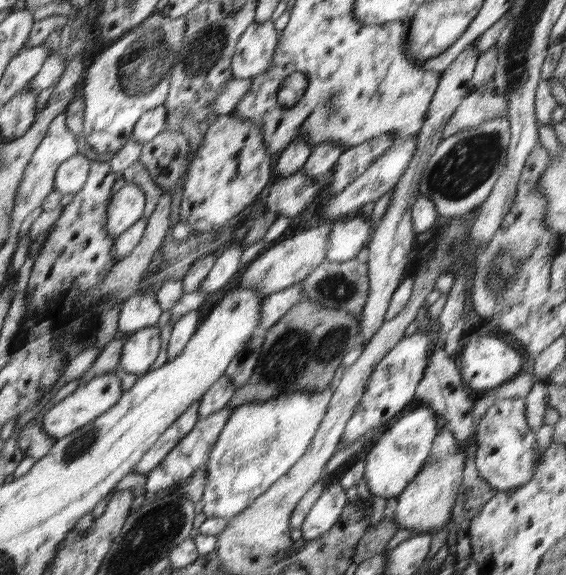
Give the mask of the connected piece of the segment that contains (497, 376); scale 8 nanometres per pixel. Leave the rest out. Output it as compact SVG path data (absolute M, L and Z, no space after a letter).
M471 332L471 338L464 348L460 362L462 363L462 378L467 390L484 390L489 393L494 387L500 386L502 383L509 381L517 376L520 372L520 364L522 364L522 356L508 345L504 340L494 336L478 336L472 338L474 334Z

